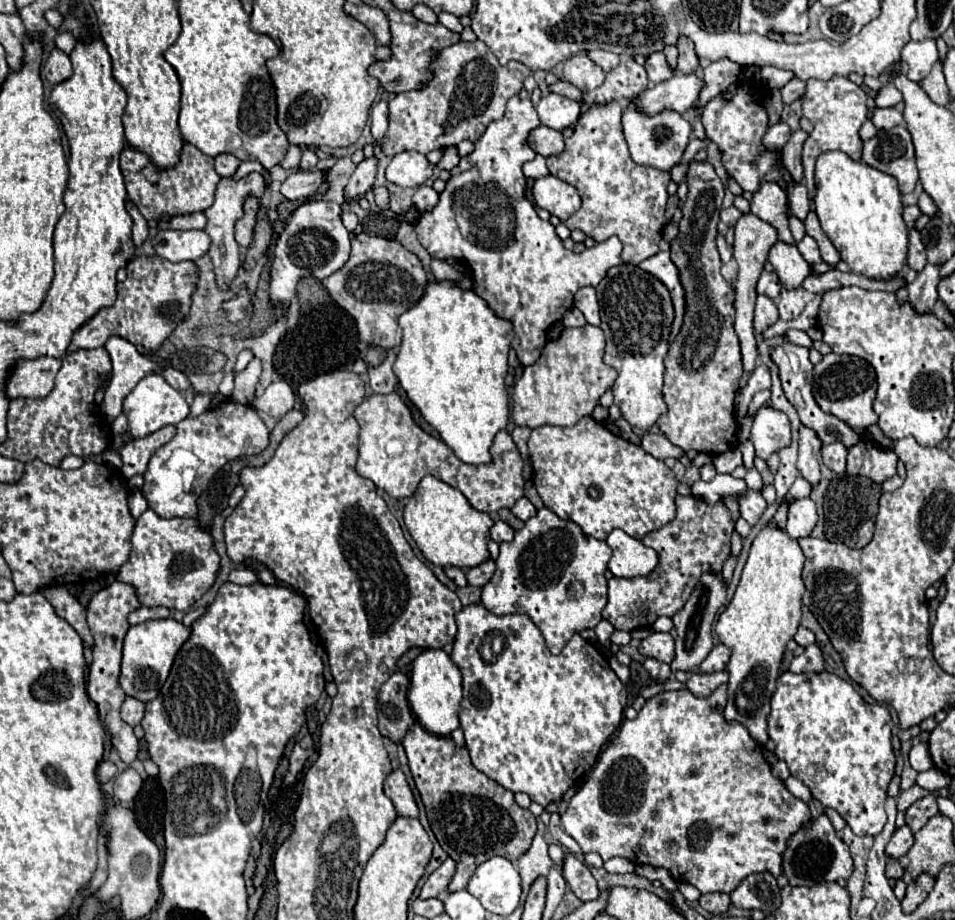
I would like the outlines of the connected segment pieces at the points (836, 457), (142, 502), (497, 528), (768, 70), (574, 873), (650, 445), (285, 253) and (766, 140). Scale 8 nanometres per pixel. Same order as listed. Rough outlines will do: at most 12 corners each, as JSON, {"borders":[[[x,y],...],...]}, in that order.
{"borders":[[[841,442],[823,446],[823,464],[845,474],[847,450]],[[140,491],[128,498],[132,516],[137,519],[148,508]],[[497,520],[491,528],[495,542],[513,540],[515,530],[503,520]],[[765,66],[761,78],[769,88],[783,88],[793,72]],[[571,854],[563,876],[583,902],[599,896],[589,868]],[[647,432],[641,438],[651,456],[679,460],[685,456],[665,434]],[[301,204],[275,244],[271,302],[347,262],[339,204]],[[777,122],[763,136],[763,148],[779,152],[791,136],[785,122]]]}

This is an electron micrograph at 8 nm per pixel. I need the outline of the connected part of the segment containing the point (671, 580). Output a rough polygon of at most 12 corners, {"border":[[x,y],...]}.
{"border":[[677,496],[643,542],[649,576],[611,578],[603,618],[649,628],[731,552],[729,510]]}

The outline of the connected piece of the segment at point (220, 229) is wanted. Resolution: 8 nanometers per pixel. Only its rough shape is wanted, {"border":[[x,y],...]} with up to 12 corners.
{"border":[[257,172],[221,178],[205,210],[209,256],[217,282],[227,288],[239,270],[235,222],[249,194],[261,198]]}

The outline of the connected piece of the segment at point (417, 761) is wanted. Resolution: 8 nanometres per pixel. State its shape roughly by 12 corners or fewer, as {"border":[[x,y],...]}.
{"border":[[417,722],[403,738],[431,830],[457,862],[515,862],[537,832],[467,748]]}

